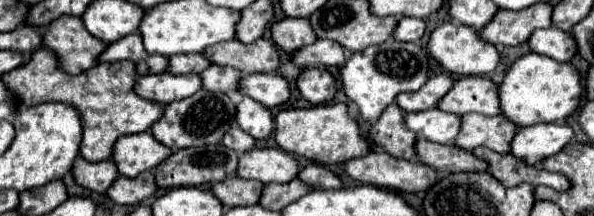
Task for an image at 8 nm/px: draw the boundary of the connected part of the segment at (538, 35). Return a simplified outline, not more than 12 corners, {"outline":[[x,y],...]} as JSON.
{"outline":[[556,27],[536,29],[530,51],[570,61],[576,43]]}

